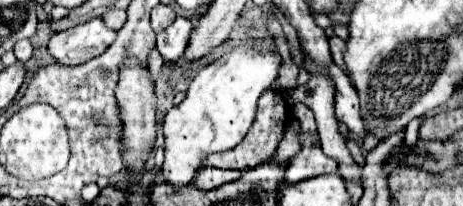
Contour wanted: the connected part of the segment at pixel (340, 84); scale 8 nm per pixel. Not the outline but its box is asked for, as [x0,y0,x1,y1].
[325,62,367,138]

